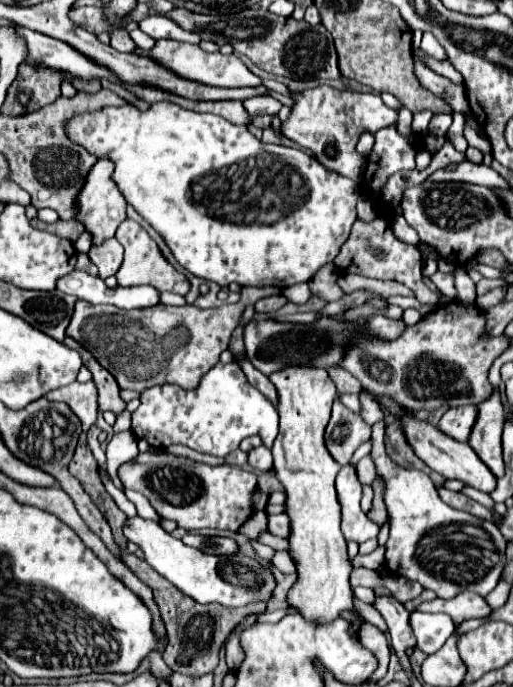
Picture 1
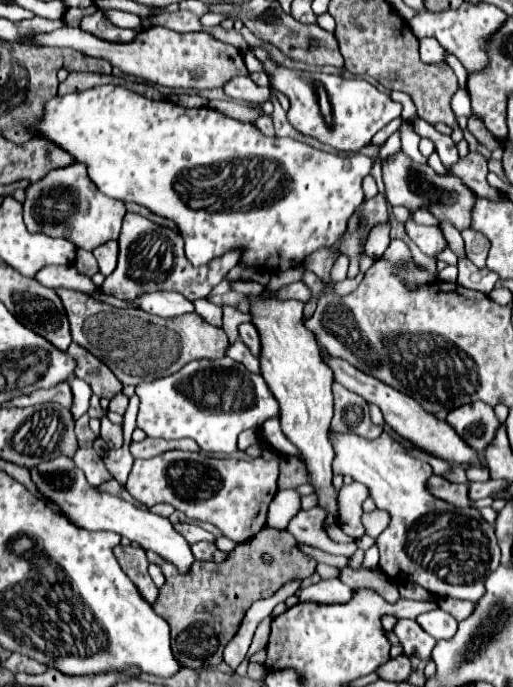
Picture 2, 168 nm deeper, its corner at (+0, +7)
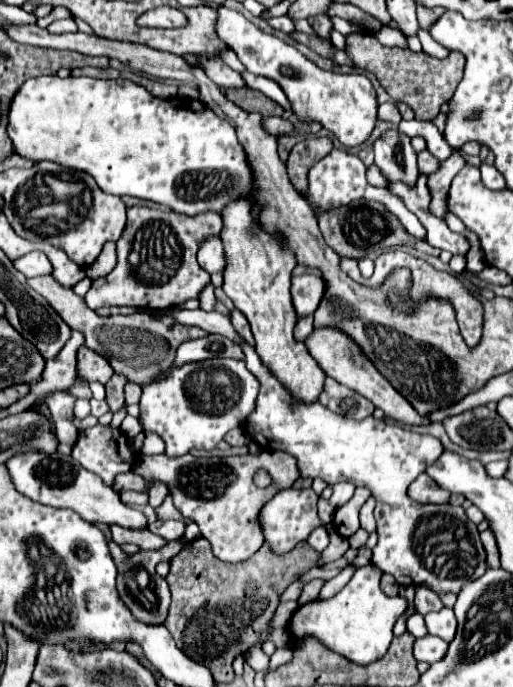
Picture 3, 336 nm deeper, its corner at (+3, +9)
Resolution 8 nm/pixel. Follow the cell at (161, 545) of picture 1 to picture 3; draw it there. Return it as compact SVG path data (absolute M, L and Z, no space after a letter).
M26 452L22 456L14 456L6 462L10 468L10 478L14 480L14 486L18 492L28 496L30 500L38 504L48 504L52 508L68 508L74 510L82 520L90 524L118 524L122 528L132 528L132 530L146 530L148 520L146 516L132 508L126 506L120 496L106 486L94 472L88 472L82 468L72 456L64 454L42 454L42 452Z

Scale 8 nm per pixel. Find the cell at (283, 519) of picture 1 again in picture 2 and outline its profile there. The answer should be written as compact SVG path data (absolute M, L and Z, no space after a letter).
M317 506L313 510L301 510L291 522L289 522L289 532L297 538L297 542L319 548L323 552L335 554L335 544L333 540L329 540L327 532L325 532L325 518L327 518L327 510Z

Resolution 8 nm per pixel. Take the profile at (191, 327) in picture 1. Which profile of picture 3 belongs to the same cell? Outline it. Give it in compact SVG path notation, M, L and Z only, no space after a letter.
M38 276L38 278L30 278L28 282L38 294L42 294L50 302L50 306L62 316L62 320L72 330L78 330L80 334L84 334L86 348L104 356L116 374L122 374L130 382L136 382L140 386L146 382L154 382L158 376L162 376L166 372L166 368L170 368L170 364L174 362L176 350L182 342L208 336L206 330L202 330L198 326L182 326L166 314L134 312L134 314L126 314L126 316L122 316L122 314L100 316L86 306L84 298L76 296L74 290L56 284L56 280L52 276Z

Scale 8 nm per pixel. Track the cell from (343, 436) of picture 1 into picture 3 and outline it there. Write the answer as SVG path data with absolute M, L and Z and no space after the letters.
M326 378L324 392L320 394L318 402L326 406L328 410L342 414L346 418L354 418L354 420L364 420L374 412L372 402L368 402L364 396L356 394L354 390L342 386L334 378Z

